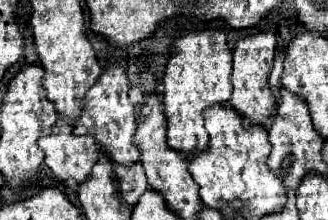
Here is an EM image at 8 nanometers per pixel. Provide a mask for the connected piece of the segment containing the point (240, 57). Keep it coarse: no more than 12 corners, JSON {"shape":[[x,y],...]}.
{"shape":[[276,37],[236,43],[230,105],[266,127],[278,103],[268,85]]}

